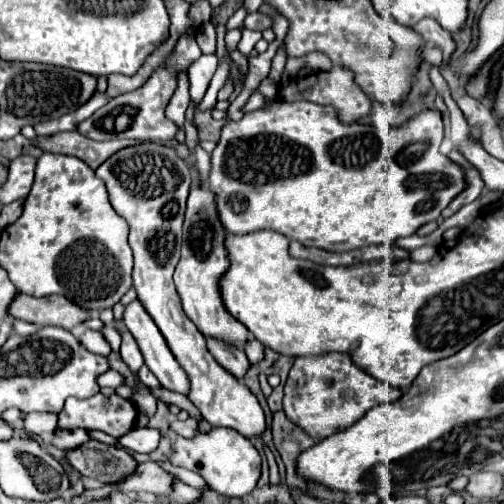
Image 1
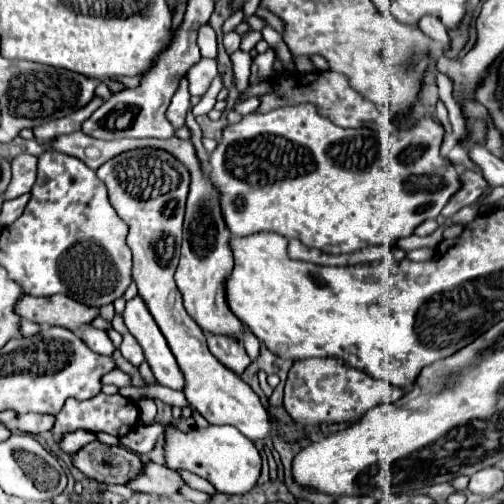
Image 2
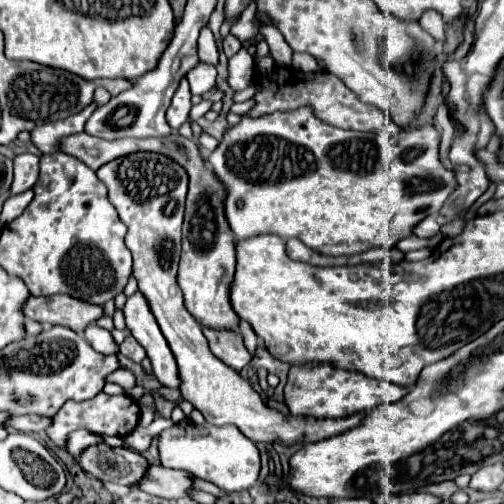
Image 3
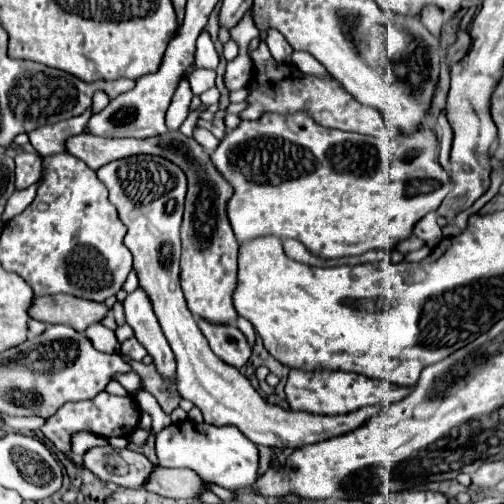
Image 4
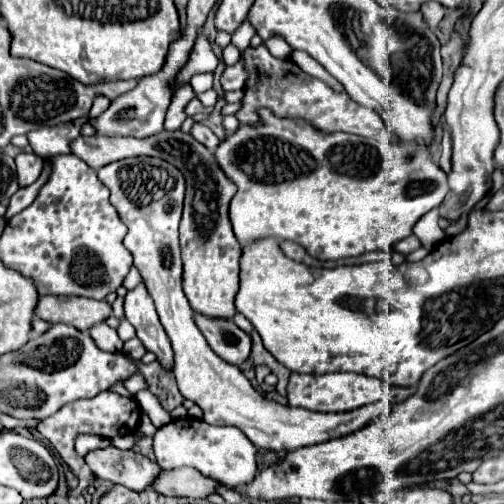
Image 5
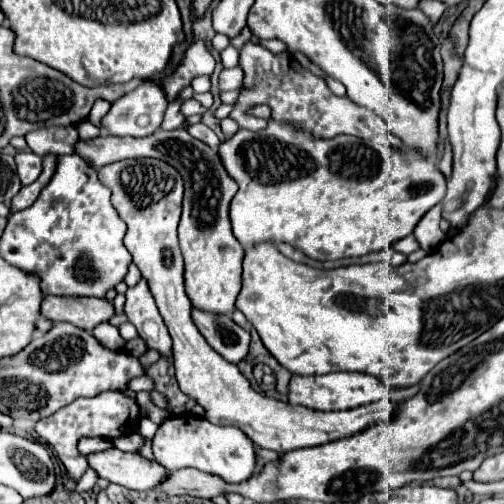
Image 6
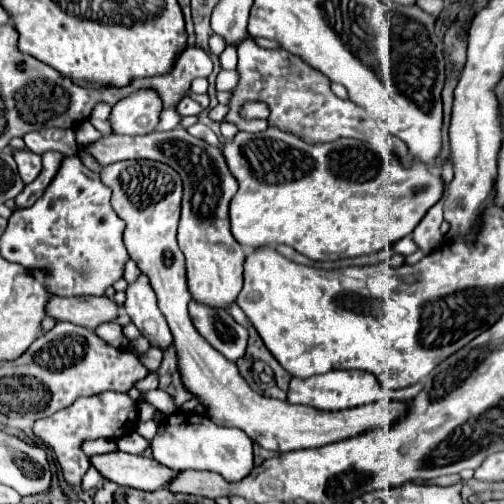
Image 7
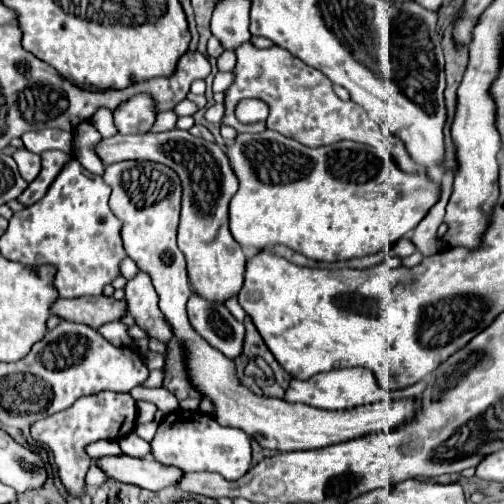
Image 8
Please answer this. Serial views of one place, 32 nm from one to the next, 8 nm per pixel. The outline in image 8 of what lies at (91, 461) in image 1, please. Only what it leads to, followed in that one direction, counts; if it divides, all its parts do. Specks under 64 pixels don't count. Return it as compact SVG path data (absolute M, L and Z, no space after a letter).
M128 454L102 456L94 460L96 466L112 480L122 484L136 484L146 490L160 490L180 480L182 470L164 466L154 458L134 458Z

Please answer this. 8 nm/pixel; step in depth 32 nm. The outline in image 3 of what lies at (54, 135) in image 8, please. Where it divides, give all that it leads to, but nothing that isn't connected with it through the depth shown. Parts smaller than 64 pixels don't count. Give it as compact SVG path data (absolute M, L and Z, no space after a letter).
M92 102L84 112L78 112L76 116L68 116L68 120L56 120L52 124L42 124L40 128L32 130L32 142L40 148L42 154L56 152L58 142L64 136L76 134L84 130L84 122L90 118L90 114L96 110L96 102Z

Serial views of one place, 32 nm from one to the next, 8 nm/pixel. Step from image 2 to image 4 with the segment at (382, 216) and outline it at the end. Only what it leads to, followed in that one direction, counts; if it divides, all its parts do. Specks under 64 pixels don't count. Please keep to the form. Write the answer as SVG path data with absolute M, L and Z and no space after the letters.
M294 112L288 116L270 114L270 118L242 120L232 132L226 132L218 148L210 154L210 160L234 188L228 200L228 218L240 244L272 234L282 240L296 238L320 258L342 258L376 248L392 250L400 240L412 234L418 220L438 210L452 190L452 180L436 156L438 138L436 132L428 128L412 136L398 134L390 142L370 142L366 134L324 128L314 124L308 112Z

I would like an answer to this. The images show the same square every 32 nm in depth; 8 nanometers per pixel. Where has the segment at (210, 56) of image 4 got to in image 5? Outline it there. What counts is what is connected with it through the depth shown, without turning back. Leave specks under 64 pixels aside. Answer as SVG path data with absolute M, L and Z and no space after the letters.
M202 34L202 36L196 38L190 60L176 78L176 86L182 84L182 82L188 82L198 72L214 72L216 66L218 66L218 58L216 58L216 54L212 50L212 42Z

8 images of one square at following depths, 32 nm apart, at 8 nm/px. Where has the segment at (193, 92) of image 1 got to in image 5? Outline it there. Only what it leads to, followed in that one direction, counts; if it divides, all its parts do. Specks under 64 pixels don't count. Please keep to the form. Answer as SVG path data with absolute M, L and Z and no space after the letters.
M200 72L200 74L194 74L194 76L190 78L190 86L194 88L196 94L210 90L212 84L214 84L214 74L212 74L212 72Z

